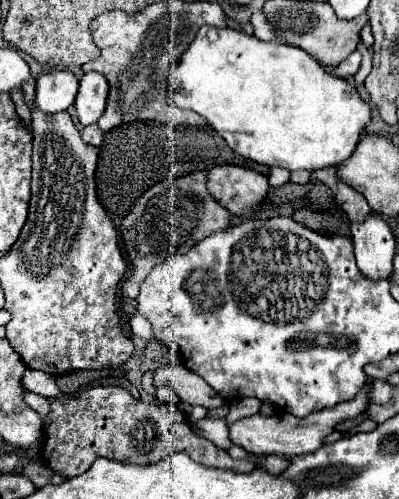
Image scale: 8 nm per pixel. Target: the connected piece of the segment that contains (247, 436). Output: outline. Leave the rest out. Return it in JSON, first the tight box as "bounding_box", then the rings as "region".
{"bounding_box":[229,383,369,459],"region":[[[369,383],[355,395],[355,399],[351,401],[345,401],[337,407],[331,407],[331,409],[325,409],[325,411],[315,411],[311,415],[307,415],[305,419],[297,419],[293,415],[271,415],[271,417],[265,417],[265,415],[251,415],[251,417],[243,417],[239,421],[235,421],[229,431],[231,431],[231,439],[235,445],[243,447],[245,451],[253,453],[253,455],[277,455],[277,457],[283,457],[283,459],[291,459],[295,455],[305,455],[305,453],[313,453],[317,451],[325,437],[331,435],[335,431],[335,425],[339,423],[345,423],[347,419],[349,421],[355,421],[359,419],[367,407],[369,407]]]}

